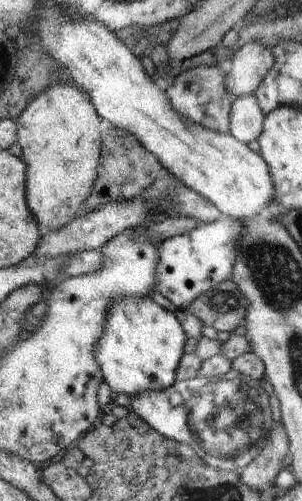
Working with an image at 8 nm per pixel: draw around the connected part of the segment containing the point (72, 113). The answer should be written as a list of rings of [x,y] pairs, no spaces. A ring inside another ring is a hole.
[[[53,83],[23,109],[16,119],[21,158],[27,165],[27,207],[42,232],[59,231],[78,215],[98,176],[102,140],[97,115],[89,95],[74,84]]]

